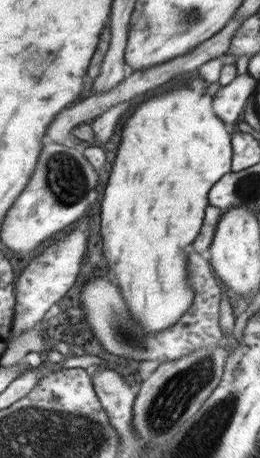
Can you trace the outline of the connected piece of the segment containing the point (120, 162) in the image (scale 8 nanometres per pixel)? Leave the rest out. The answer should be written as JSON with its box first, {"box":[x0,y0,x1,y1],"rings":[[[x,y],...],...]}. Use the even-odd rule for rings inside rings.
{"box":[102,82,233,333],"rings":[[[189,82],[182,83],[180,87],[172,87],[166,93],[154,95],[146,101],[142,101],[136,111],[126,119],[122,127],[122,143],[114,161],[114,169],[110,173],[110,187],[104,191],[104,201],[102,201],[102,239],[103,239],[103,266],[110,271],[110,277],[118,284],[126,305],[133,313],[133,317],[144,329],[145,332],[156,333],[174,325],[183,315],[184,312],[193,304],[195,296],[193,287],[189,284],[187,277],[187,257],[188,253],[184,252],[184,247],[192,243],[201,230],[205,209],[209,206],[208,194],[210,188],[224,175],[231,172],[231,162],[233,157],[233,147],[231,146],[230,126],[221,120],[214,111],[213,99],[214,94],[209,93],[207,87],[192,87]]]}

